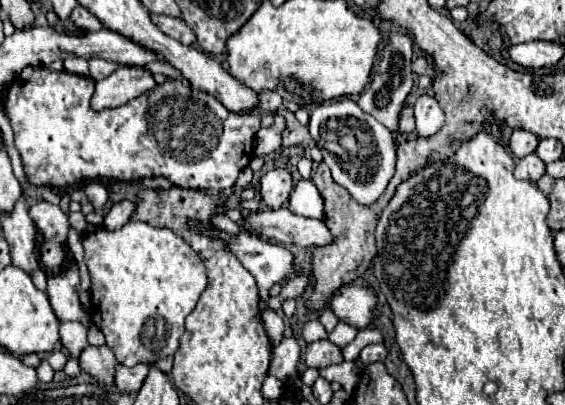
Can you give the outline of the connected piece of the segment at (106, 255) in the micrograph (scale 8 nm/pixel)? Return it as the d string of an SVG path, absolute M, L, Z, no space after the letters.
M128 222L120 230L96 228L84 232L84 262L92 278L92 320L104 332L106 346L112 348L116 360L124 366L158 362L178 350L184 332L184 320L194 310L198 296L206 288L206 268L200 256L184 242L184 238L168 228L154 228L146 222Z

